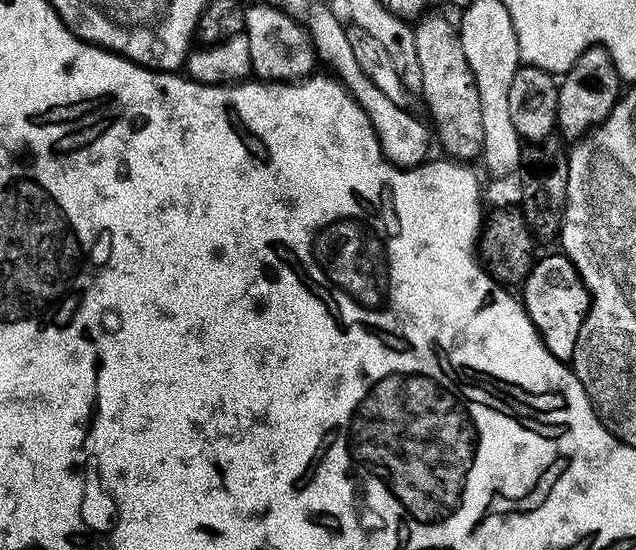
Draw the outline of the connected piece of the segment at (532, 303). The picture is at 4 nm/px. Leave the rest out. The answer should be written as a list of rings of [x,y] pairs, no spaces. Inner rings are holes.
[[[556,252],[544,258],[542,255],[536,261],[521,287],[521,301],[545,348],[558,362],[570,363],[573,348],[577,348],[577,332],[581,332],[581,324],[591,307],[591,294],[566,254]]]

